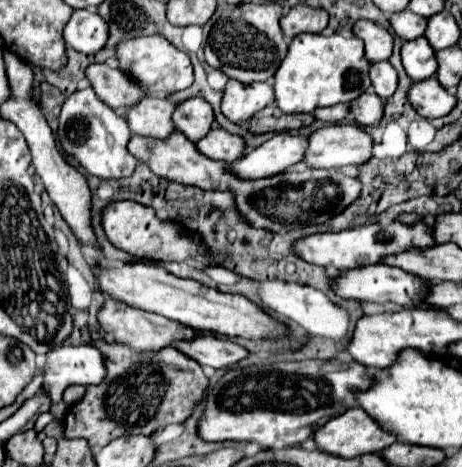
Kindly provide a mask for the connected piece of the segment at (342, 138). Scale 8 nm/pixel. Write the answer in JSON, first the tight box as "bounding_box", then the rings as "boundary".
{"bounding_box":[303,124,373,168],"boundary":[[[333,124],[315,130],[303,156],[307,168],[361,166],[371,158],[373,140],[355,124]]]}

